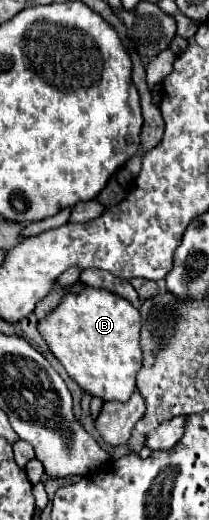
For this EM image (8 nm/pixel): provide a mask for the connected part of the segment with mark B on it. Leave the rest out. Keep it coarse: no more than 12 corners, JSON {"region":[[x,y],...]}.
{"region":[[66,291],[38,331],[90,395],[128,401],[140,313]]}

